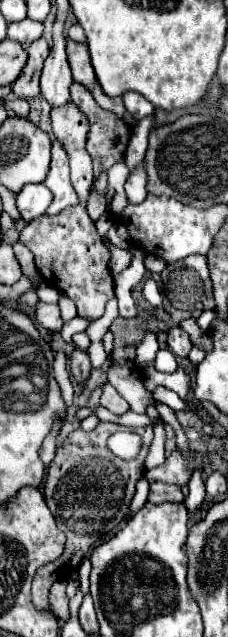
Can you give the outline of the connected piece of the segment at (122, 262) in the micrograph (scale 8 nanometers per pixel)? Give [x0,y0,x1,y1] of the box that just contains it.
[106,243,132,277]

